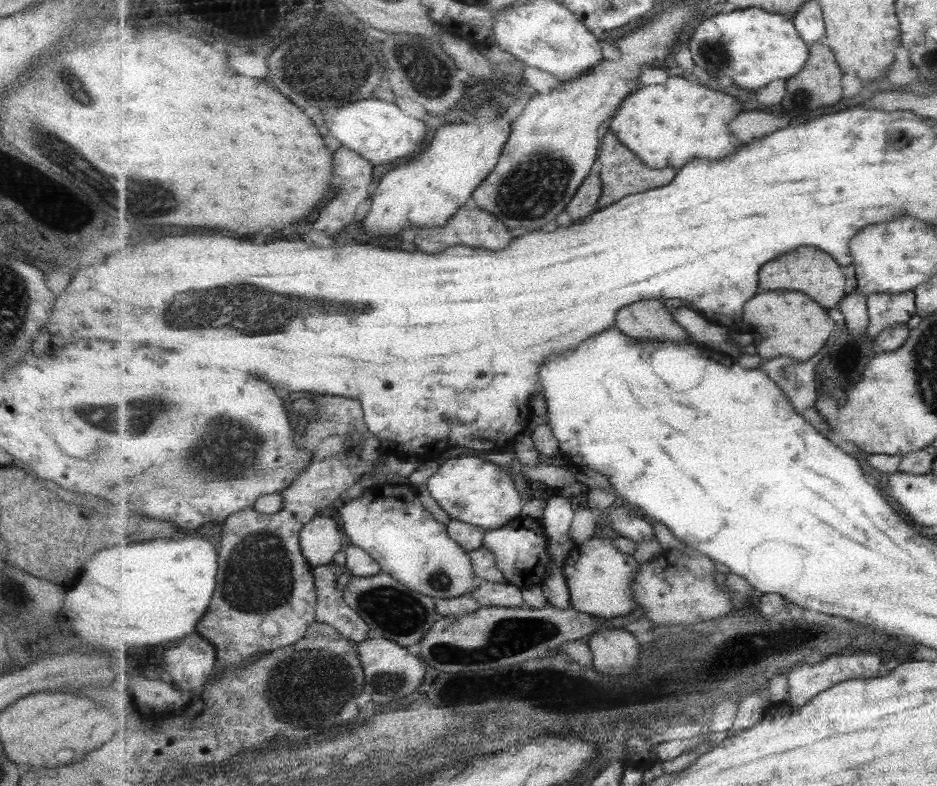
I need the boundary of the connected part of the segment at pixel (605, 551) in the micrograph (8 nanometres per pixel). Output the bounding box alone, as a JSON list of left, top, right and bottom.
[564,538,639,619]

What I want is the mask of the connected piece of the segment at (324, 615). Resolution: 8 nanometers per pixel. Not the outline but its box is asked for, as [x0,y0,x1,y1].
[314,563,370,644]

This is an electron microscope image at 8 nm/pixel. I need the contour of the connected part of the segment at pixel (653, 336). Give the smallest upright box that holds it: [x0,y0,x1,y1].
[616,300,691,342]

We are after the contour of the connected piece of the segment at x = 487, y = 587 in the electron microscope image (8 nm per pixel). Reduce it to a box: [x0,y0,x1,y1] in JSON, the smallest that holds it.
[474,581,524,608]

